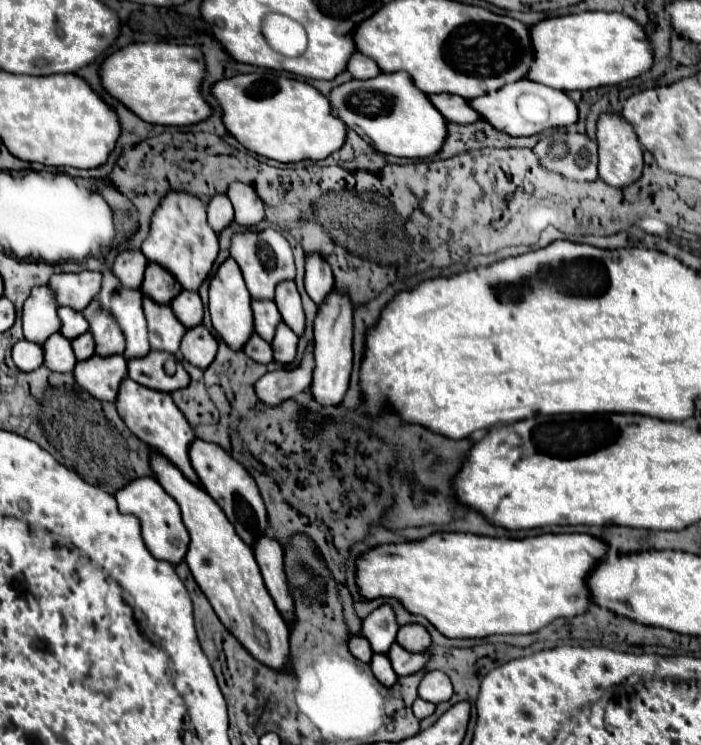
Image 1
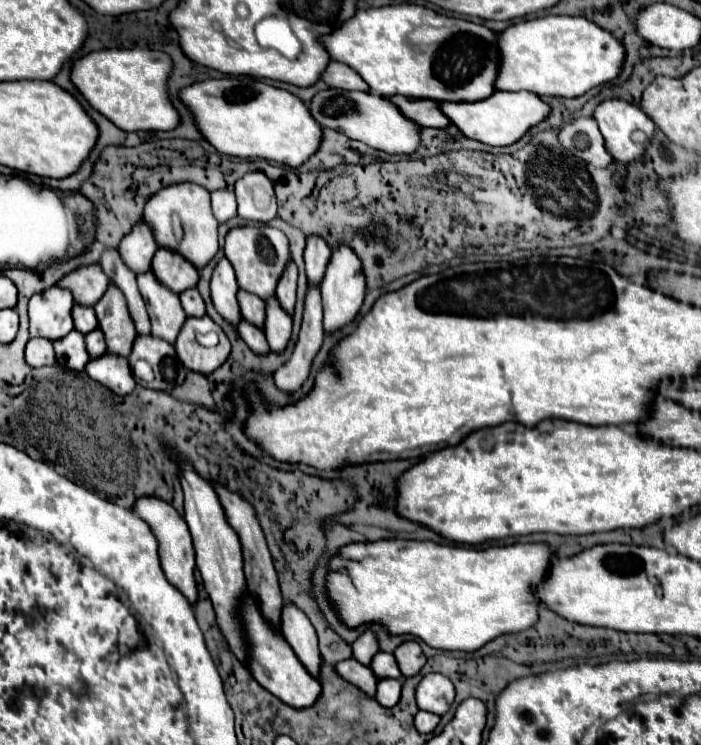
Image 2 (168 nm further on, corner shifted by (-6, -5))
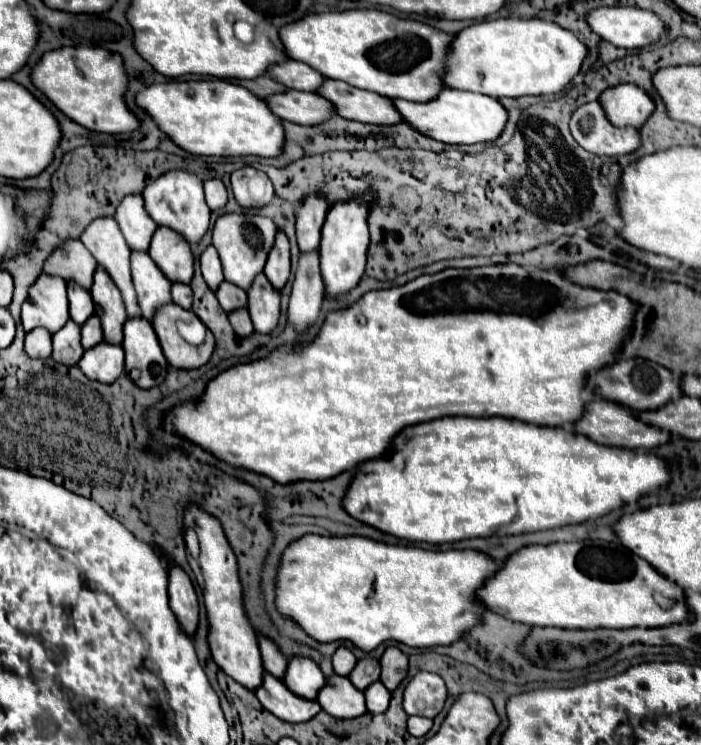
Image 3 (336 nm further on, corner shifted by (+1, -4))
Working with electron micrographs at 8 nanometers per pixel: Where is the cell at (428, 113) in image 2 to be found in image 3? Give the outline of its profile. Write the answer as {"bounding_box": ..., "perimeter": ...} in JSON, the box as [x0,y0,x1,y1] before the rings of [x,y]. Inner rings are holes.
{"bounding_box":[316,80,400,124],"perimeter":[[[326,80],[316,90],[318,96],[328,100],[336,114],[346,120],[358,120],[366,124],[398,124],[400,114],[392,110],[392,100],[380,98],[368,90],[352,88],[340,80]]]}

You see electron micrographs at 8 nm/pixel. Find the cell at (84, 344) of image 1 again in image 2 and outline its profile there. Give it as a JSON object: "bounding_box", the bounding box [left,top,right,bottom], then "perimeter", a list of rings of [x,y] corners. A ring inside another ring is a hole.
{"bounding_box":[85,329,105,359],"perimeter":[[[99,329],[87,333],[85,341],[87,341],[87,353],[91,359],[97,359],[105,353],[105,339],[103,339],[103,333]]]}

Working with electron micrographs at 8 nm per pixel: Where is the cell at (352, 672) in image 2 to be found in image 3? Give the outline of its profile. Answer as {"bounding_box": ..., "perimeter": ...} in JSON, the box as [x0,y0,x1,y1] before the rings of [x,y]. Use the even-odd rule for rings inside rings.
{"bounding_box":[318,676,366,720],"perimeter":[[[330,676],[326,686],[318,694],[318,704],[322,706],[324,712],[328,712],[334,718],[348,720],[348,718],[358,718],[366,714],[364,706],[364,692],[356,690],[348,678],[340,676]]]}

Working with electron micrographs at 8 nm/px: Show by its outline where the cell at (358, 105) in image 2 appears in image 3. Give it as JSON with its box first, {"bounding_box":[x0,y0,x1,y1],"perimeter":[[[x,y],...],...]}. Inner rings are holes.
{"bounding_box":[264,92,334,124],"perimeter":[[[280,92],[264,98],[268,108],[280,118],[294,124],[320,124],[334,116],[332,106],[324,104],[316,92]]]}

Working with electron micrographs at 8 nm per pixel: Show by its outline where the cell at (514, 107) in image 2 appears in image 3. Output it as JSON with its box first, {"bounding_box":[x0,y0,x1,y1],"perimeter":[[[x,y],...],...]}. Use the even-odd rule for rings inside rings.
{"bounding_box":[392,88,506,144],"perimeter":[[[442,88],[434,100],[428,102],[404,102],[400,98],[392,100],[394,108],[400,112],[402,120],[410,124],[416,132],[444,142],[444,144],[476,144],[476,142],[488,142],[500,136],[506,124],[506,110],[502,104],[498,104],[494,98],[472,94],[472,92],[460,92],[452,88]]]}

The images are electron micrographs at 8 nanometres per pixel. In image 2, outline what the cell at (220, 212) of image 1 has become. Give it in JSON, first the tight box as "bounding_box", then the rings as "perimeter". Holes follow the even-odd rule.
{"bounding_box":[211,191,237,223],"perimeter":[[[231,191],[211,193],[211,207],[213,207],[213,215],[219,223],[225,223],[225,221],[237,217],[237,203],[235,203],[235,195]]]}

